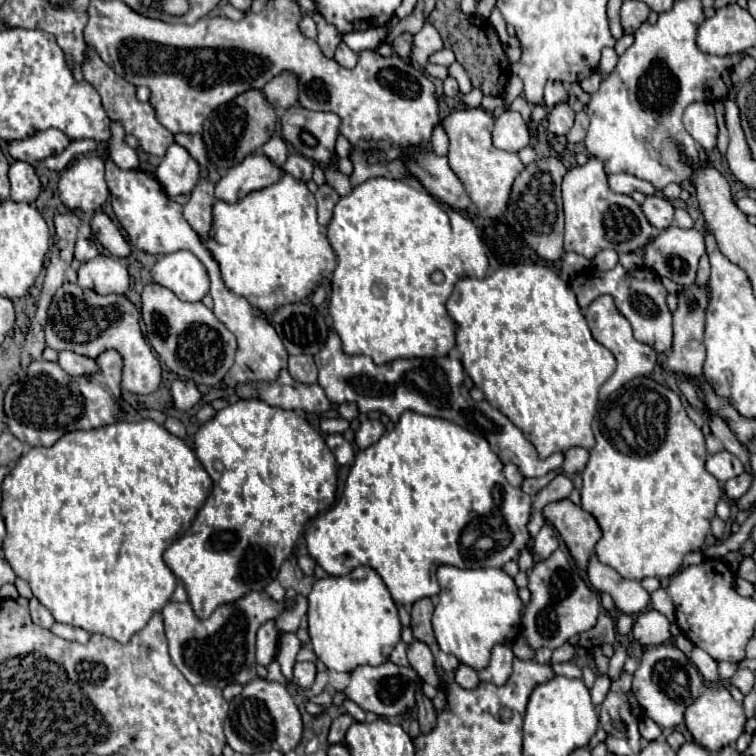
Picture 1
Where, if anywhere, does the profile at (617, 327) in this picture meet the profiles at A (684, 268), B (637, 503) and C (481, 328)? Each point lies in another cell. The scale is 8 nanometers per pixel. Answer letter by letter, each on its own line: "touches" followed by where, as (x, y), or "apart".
A: apart
B: touches (624, 384)
C: touches (602, 346)

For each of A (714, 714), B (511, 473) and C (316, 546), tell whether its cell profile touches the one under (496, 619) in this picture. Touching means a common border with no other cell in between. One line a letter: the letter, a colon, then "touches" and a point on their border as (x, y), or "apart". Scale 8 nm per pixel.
A: apart
B: apart
C: touches (459, 567)

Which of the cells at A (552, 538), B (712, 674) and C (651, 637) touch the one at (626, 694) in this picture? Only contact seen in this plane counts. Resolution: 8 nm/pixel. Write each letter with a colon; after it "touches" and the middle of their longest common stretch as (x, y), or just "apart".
A: apart
B: apart
C: apart

